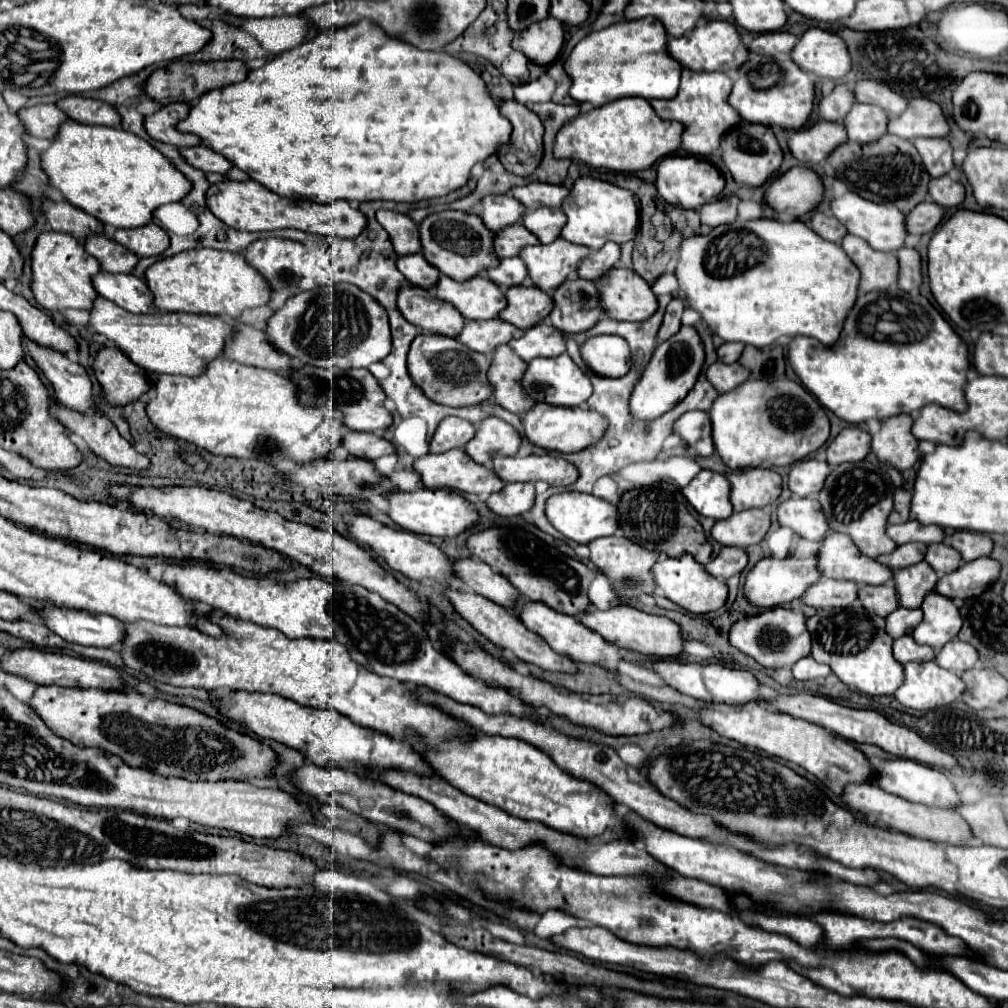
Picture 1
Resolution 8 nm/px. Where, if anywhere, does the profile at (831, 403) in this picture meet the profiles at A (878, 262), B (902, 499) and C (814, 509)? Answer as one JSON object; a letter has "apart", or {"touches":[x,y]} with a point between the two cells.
{"A":{"touches":[876,290]},"B":"apart","C":"apart"}

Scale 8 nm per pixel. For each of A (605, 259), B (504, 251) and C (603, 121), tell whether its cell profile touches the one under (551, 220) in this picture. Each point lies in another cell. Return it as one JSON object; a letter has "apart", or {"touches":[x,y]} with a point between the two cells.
{"A":"apart","B":{"touches":[530,231]},"C":"apart"}

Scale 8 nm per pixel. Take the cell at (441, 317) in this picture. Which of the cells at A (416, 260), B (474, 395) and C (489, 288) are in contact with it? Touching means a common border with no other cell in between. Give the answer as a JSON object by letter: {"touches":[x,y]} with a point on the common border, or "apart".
{"A":{"touches":[420,287]},"B":{"touches":[439,334]},"C":{"touches":[450,303]}}

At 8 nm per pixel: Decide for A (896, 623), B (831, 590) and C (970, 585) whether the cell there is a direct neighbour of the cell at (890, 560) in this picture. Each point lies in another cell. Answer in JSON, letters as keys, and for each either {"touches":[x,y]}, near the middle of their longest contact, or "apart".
{"A":"apart","B":"apart","C":"apart"}

